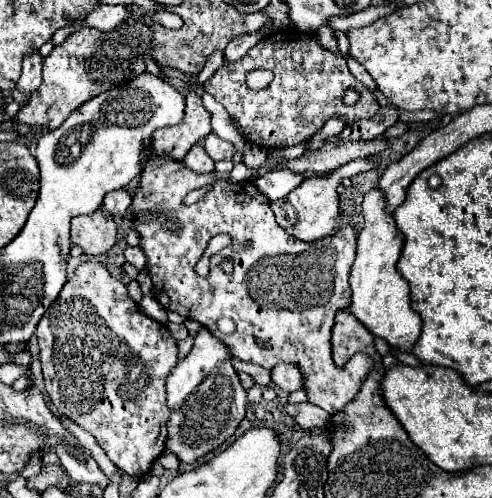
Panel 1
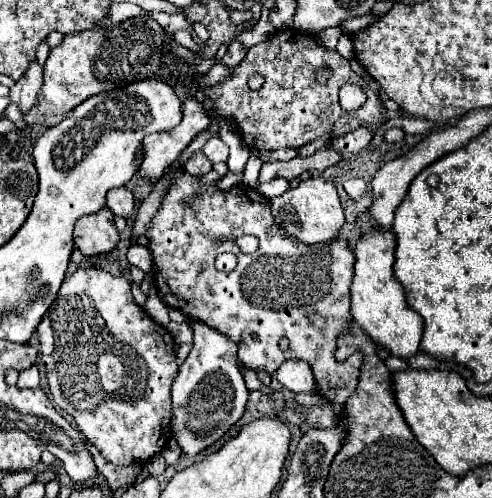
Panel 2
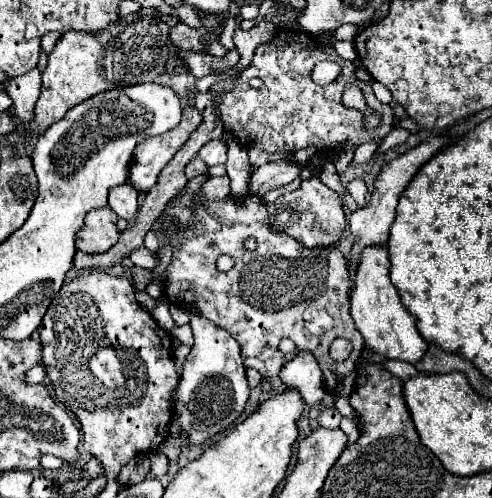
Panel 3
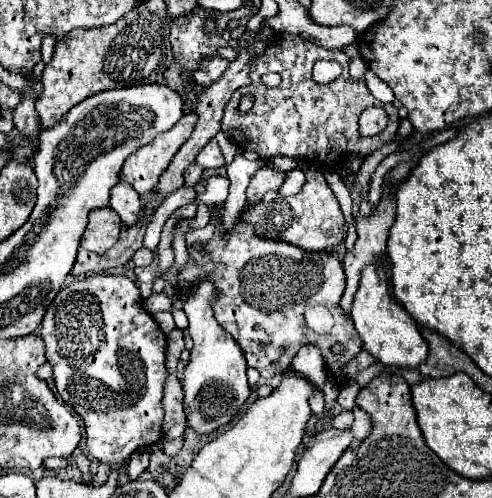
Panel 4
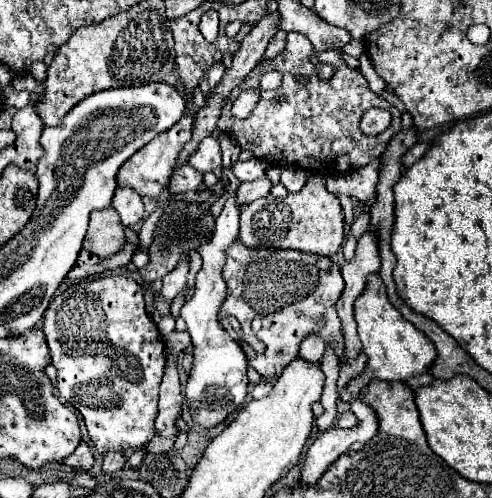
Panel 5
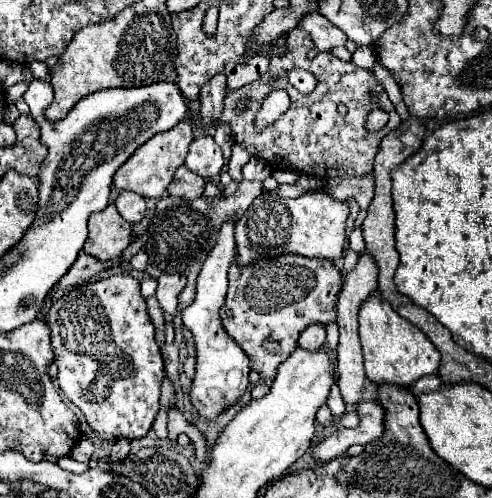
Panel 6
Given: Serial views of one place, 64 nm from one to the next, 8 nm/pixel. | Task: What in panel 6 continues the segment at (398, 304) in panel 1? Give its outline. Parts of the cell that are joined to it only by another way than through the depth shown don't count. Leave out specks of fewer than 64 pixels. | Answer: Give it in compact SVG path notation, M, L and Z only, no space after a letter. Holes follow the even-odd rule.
M380 292L370 296L358 314L360 342L364 350L364 368L368 380L376 384L396 384L408 388L428 374L436 374L440 366L440 352L434 344L408 320L400 318L392 306L380 298Z

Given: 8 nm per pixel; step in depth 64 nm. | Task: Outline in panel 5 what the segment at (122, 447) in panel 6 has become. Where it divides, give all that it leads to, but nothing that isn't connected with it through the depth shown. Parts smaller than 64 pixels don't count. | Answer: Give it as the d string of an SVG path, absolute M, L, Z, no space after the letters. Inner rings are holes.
M110 452L104 456L104 462L102 462L102 470L104 472L116 472L120 468L124 468L126 464L126 458L124 458L124 452Z

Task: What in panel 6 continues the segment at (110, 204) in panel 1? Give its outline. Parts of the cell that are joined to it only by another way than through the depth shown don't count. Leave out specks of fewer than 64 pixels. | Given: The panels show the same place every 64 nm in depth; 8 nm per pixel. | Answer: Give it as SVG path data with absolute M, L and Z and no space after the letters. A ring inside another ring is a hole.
M120 192L116 198L116 208L128 222L136 224L146 214L146 200L136 192Z

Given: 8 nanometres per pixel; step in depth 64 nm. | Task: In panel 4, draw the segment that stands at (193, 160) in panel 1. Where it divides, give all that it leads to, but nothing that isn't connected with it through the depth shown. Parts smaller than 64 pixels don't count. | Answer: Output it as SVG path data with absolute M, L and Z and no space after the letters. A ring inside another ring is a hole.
M190 164L184 172L184 186L196 186L202 178L202 168L198 164Z

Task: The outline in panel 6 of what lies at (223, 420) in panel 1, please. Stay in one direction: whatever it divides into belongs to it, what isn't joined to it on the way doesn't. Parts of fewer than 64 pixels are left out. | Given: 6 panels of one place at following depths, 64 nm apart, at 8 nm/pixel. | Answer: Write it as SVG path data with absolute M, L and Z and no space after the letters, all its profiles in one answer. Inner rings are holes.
M224 224L218 236L216 246L208 254L202 272L198 276L198 290L194 302L182 310L184 326L194 334L196 344L196 378L192 380L192 404L204 418L216 418L224 408L236 404L236 400L246 392L248 388L248 356L244 350L226 334L218 310L224 304L226 288L228 288L228 268L236 256L236 244L234 244L234 224Z

